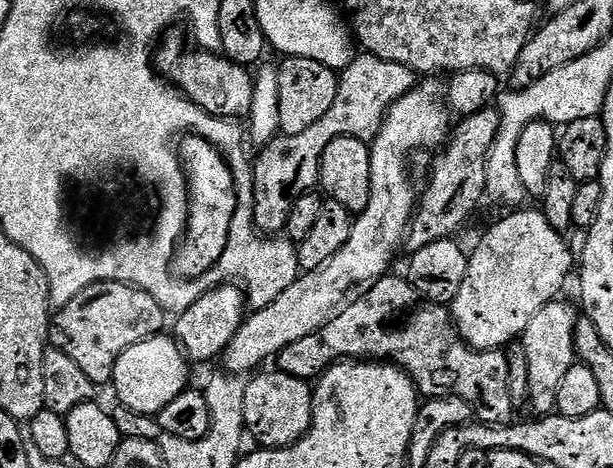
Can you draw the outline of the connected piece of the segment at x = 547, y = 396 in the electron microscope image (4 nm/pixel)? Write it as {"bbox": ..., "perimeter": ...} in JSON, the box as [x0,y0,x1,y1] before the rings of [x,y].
{"bbox":[522,298,577,417],"perimeter":[[[557,298],[552,303],[542,306],[538,314],[534,314],[530,326],[526,326],[522,343],[526,350],[526,359],[530,369],[530,394],[527,403],[537,417],[547,416],[556,412],[556,399],[558,398],[558,386],[570,370],[572,364],[577,363],[576,347],[574,346],[574,330],[576,320],[572,316],[572,308],[563,304],[563,299]]]}

